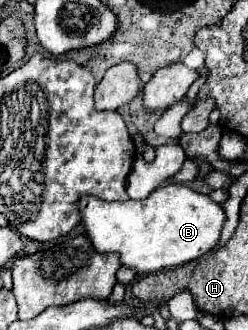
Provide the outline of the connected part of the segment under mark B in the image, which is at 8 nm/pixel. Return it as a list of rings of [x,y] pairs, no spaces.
[[[166,183],[142,201],[128,199],[110,203],[86,195],[78,201],[78,213],[94,251],[102,255],[118,253],[120,263],[138,275],[182,267],[202,257],[216,245],[224,223],[222,205],[180,183]]]

